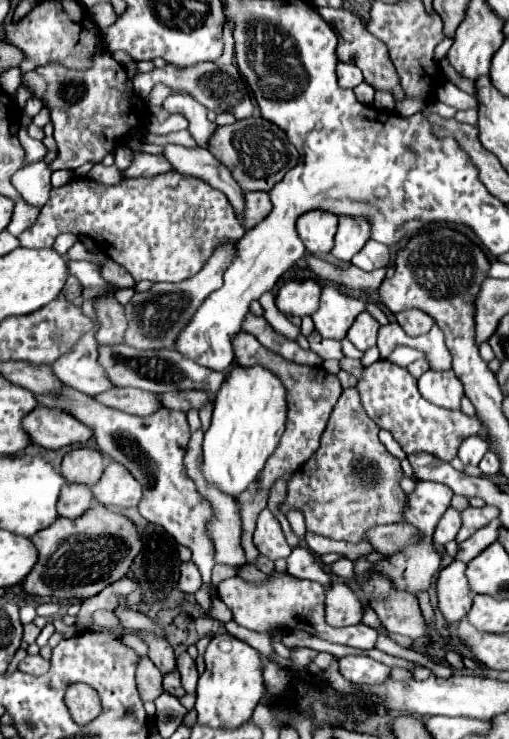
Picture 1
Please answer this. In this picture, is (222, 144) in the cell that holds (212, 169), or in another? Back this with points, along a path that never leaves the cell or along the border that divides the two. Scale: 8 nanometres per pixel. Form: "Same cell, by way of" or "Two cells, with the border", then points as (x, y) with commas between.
Two cells, with the border (207, 148), (208, 152), (218, 162), (221, 162), (226, 168), (230, 169), (234, 180), (236, 180), (243, 191)

